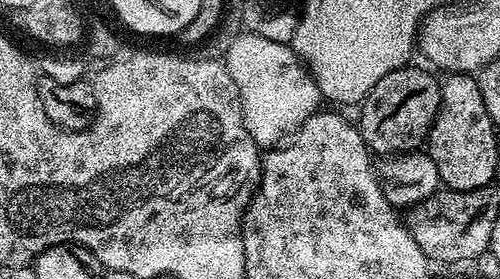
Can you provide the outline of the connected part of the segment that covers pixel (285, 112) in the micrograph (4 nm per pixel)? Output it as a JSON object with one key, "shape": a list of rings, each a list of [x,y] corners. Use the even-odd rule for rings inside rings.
{"shape":[[[242,31],[232,37],[224,54],[224,64],[226,70],[232,75],[232,83],[236,83],[246,130],[250,132],[252,139],[259,147],[274,147],[285,142],[287,138],[297,133],[298,128],[306,120],[319,112],[321,105],[318,104],[323,104],[324,98],[314,82],[314,76],[302,64],[301,57],[287,43],[276,43],[272,39],[264,39],[264,35]]]}

